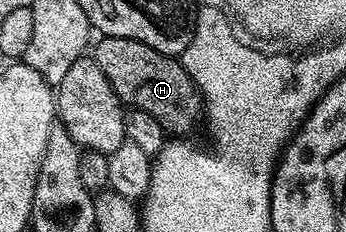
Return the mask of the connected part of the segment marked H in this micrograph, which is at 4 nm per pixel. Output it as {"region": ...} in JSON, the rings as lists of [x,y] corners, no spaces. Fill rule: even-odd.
{"region":[[[102,36],[99,44],[92,48],[92,58],[100,70],[104,70],[104,78],[112,86],[123,105],[139,108],[160,122],[166,133],[182,138],[194,127],[199,127],[204,116],[204,101],[198,93],[198,87],[184,70],[181,59],[164,54],[160,50],[152,50],[144,42],[136,42],[132,38],[116,38]]]}

